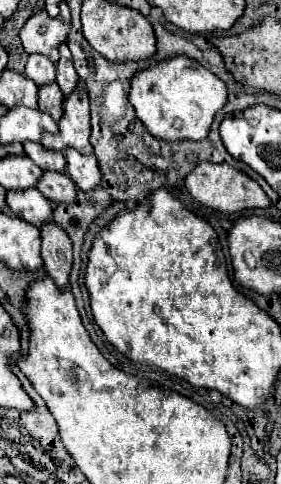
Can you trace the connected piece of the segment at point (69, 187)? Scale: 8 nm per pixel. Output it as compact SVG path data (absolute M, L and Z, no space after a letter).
M43 170L43 178L39 178L39 192L55 202L73 202L77 186L67 174L55 170Z

